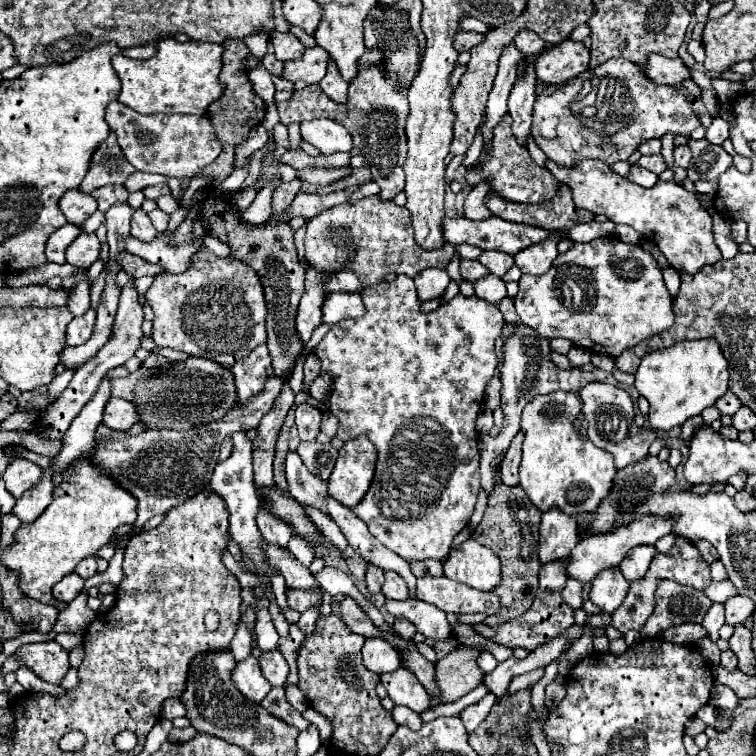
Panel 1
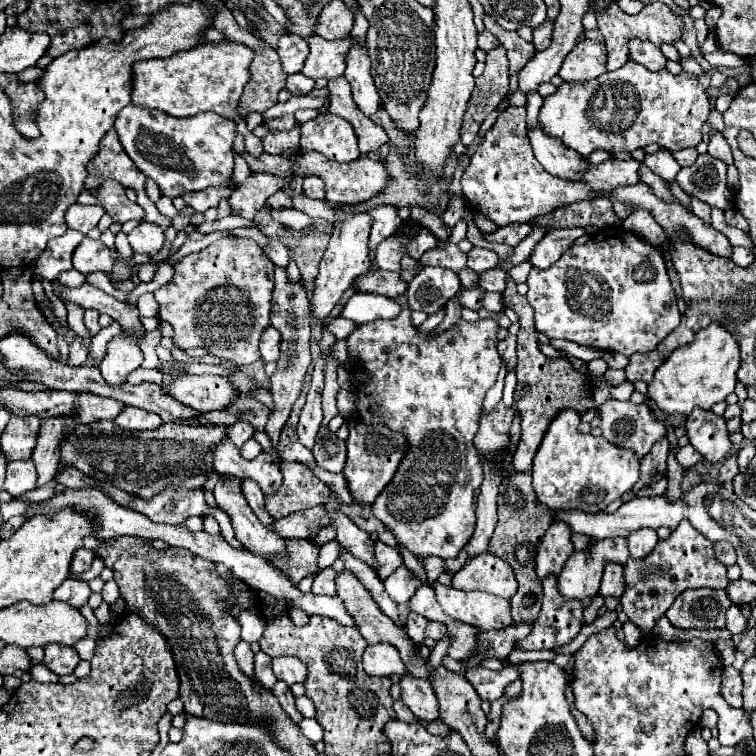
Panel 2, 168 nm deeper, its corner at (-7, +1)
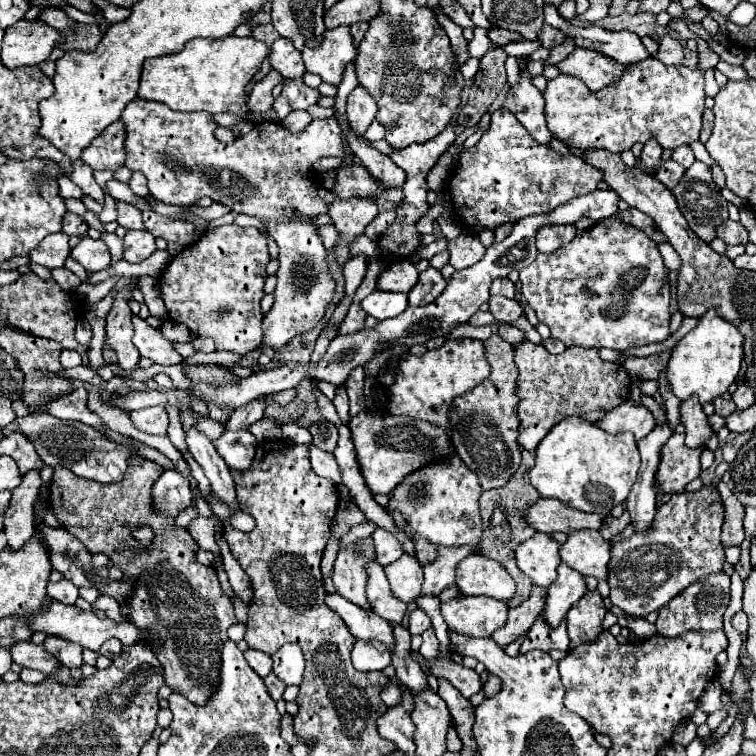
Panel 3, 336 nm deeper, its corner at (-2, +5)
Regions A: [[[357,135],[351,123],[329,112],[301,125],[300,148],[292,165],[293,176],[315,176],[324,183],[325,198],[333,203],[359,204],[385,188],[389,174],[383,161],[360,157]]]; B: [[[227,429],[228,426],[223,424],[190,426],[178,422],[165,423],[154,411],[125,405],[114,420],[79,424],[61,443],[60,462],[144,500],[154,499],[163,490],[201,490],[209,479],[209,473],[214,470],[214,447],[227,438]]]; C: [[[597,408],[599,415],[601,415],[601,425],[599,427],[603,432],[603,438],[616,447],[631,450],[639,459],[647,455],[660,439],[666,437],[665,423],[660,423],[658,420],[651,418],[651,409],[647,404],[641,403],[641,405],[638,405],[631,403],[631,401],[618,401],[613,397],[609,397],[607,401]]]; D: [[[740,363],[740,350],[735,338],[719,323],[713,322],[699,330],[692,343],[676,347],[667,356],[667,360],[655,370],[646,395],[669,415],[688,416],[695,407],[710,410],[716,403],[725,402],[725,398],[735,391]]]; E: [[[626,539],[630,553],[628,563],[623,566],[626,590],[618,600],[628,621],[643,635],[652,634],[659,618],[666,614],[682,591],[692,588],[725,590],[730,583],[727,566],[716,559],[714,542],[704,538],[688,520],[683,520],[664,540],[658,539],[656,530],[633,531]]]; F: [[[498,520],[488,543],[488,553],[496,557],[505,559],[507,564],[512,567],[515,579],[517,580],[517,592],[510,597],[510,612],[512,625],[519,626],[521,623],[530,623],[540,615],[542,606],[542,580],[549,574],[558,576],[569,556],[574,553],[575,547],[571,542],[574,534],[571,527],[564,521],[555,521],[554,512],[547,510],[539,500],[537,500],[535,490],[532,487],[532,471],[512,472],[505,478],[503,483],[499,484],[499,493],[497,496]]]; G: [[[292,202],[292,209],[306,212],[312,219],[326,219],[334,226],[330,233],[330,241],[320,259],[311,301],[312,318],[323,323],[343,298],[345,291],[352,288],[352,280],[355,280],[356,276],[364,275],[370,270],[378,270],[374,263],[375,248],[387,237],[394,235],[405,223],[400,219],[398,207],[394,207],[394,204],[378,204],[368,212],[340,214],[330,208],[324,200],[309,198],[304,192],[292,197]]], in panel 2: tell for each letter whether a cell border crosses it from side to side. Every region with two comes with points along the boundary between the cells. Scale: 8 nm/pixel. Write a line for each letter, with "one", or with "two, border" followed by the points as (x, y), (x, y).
A: two, border (300, 148), (317, 150), (327, 157), (339, 161), (350, 161), (359, 158)
B: two, border (114, 420), (118, 426), (127, 430), (156, 428), (163, 421)
C: one
D: one
E: two, border (659, 540), (645, 558), (636, 559), (629, 556)
F: two, border (553, 519), (540, 539), (534, 558), (534, 571), (542, 579)
G: two, border (368, 212), (370, 218), (368, 237), (369, 257), (371, 260), (370, 269)

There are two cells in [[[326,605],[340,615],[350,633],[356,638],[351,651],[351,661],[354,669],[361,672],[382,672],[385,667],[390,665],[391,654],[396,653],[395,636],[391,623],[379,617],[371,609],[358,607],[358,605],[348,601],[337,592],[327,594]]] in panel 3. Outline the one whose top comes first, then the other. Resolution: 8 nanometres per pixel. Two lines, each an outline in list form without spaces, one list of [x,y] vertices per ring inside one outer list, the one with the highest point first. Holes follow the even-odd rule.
[[[337,592],[327,594],[326,605],[340,615],[356,640],[375,640],[386,646],[388,651],[396,653],[395,636],[391,623],[379,617],[374,611],[358,607]]]
[[[356,640],[351,651],[352,666],[361,672],[382,672],[391,663],[391,651],[375,640]]]

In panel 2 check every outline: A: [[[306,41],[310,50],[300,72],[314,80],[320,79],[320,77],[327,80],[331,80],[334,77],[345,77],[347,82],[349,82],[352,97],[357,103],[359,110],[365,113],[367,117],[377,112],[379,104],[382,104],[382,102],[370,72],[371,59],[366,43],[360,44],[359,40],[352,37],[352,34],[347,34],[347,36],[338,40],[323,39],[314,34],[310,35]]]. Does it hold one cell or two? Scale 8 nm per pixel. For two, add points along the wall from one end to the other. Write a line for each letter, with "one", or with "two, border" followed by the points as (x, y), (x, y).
A: two, border (344, 38), (349, 42), (349, 46), (345, 55), (345, 67), (342, 76)

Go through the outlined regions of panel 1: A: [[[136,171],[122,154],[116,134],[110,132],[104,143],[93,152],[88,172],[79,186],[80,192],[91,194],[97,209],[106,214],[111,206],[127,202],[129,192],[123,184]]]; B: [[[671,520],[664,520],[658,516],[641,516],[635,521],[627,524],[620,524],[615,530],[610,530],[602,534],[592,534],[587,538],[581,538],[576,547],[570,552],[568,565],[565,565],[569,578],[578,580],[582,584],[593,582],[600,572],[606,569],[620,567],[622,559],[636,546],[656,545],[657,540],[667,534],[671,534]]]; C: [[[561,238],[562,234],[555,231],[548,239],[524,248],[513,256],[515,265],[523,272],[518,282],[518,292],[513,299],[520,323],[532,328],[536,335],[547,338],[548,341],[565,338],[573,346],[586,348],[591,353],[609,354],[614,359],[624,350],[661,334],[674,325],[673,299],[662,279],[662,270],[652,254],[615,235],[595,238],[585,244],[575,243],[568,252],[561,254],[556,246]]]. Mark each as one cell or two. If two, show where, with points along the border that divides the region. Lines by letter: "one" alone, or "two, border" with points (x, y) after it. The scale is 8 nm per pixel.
A: two, border (122, 185), (119, 183), (107, 183), (97, 187), (91, 193)
B: one
C: two, border (558, 252), (544, 273), (523, 274)

